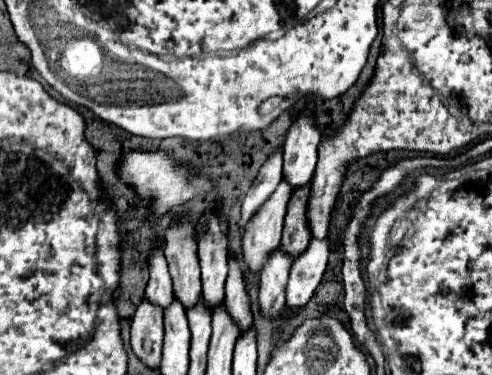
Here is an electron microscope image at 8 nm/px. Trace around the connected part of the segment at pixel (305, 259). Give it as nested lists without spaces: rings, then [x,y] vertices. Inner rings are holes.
[[[311,239],[307,251],[299,259],[293,261],[289,285],[287,285],[285,317],[291,317],[297,309],[305,307],[305,303],[313,297],[325,273],[327,257],[329,257],[329,243]]]

